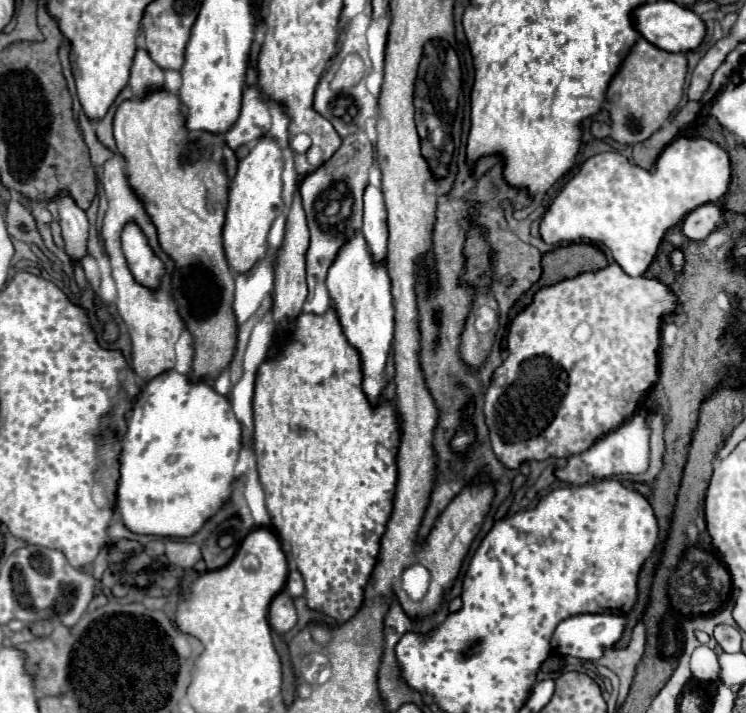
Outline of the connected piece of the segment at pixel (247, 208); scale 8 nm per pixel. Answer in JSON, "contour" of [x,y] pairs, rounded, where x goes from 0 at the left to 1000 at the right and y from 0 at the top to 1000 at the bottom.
{"contour":[[[350,194],[345,196],[334,219],[326,222],[318,233],[318,244],[307,258],[304,297],[299,314],[299,351],[310,376],[320,384],[334,381],[358,359],[358,331],[366,309],[377,297],[377,208],[369,196]]]}

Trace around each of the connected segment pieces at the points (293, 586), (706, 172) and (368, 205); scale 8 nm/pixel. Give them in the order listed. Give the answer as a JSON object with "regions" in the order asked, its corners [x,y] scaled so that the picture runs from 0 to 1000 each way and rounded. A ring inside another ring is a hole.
{"regions":[[[[398,799],[387,802],[387,811],[385,811],[385,819],[382,819],[382,827],[387,830],[390,839],[403,839],[406,836],[406,813],[403,813],[403,805]]],[[[940,191],[902,196],[874,238],[843,230],[830,213],[798,216],[779,230],[776,241],[741,281],[723,328],[733,342],[808,342],[840,387],[859,387],[878,362],[891,323],[910,314],[937,286],[966,283],[975,275],[977,252],[977,216],[961,199]]],[[[497,261],[489,266],[489,300],[487,300],[487,331],[492,337],[497,362],[503,370],[513,370],[519,359],[519,320],[516,320],[516,286],[511,264]]]]}

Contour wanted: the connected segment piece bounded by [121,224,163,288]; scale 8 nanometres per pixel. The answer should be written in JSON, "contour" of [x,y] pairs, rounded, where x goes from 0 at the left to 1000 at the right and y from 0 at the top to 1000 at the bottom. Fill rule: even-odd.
{"contour":[[[170,314],[162,328],[162,342],[181,393],[200,404],[208,404],[213,398],[213,390],[218,387],[218,370],[202,353],[192,325],[181,314]]]}

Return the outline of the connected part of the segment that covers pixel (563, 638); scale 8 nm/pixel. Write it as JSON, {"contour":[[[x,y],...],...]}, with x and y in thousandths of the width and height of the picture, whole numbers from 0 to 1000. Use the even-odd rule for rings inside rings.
{"contour":[[[773,861],[755,872],[741,886],[739,909],[747,917],[771,920],[782,926],[800,926],[808,920],[808,910],[818,910],[831,898],[839,878],[839,867],[824,864],[824,861]]]}

